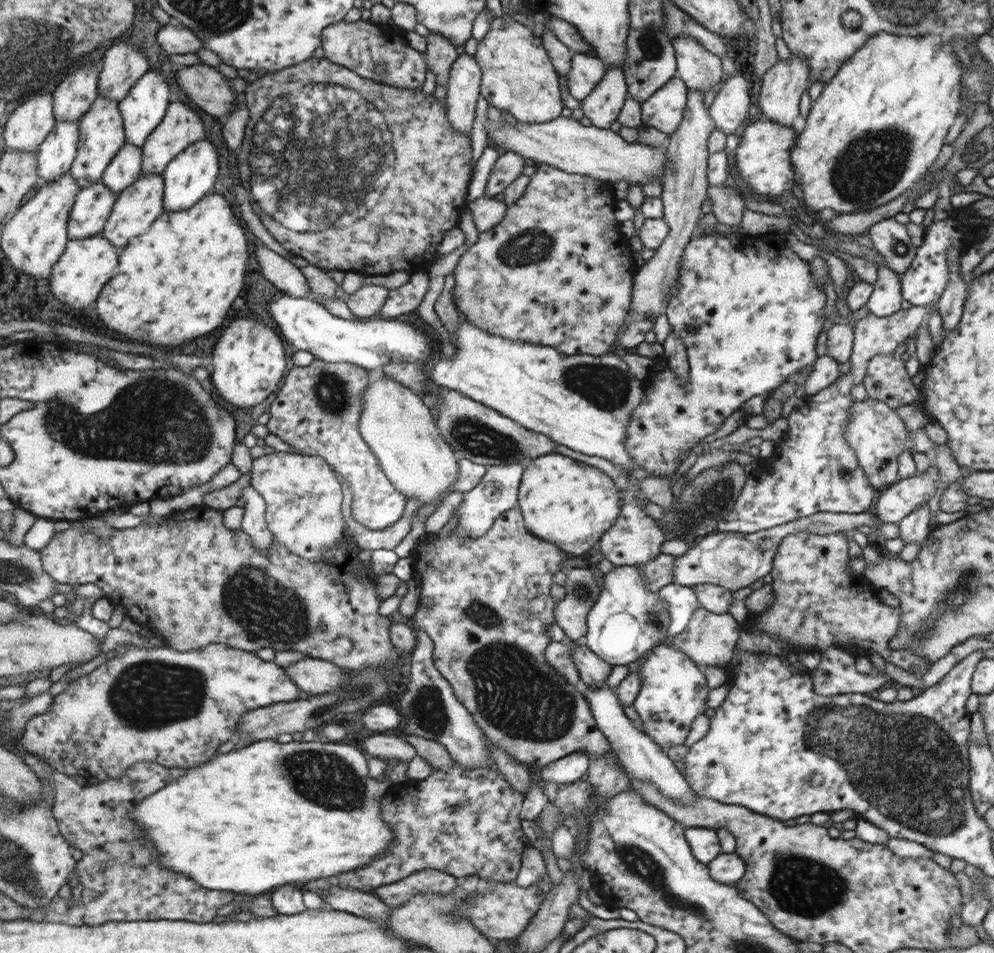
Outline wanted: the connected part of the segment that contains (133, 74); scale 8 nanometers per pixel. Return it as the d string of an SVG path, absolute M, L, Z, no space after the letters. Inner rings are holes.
M125 38L125 41L119 41L105 51L102 61L99 94L103 98L121 102L129 96L135 83L149 71L149 58L145 56L145 52L141 48L129 43L127 38Z

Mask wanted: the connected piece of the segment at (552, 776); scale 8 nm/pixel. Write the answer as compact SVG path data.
M577 751L553 763L549 763L541 769L541 781L553 782L553 784L573 784L580 780L588 771L590 758L585 751Z

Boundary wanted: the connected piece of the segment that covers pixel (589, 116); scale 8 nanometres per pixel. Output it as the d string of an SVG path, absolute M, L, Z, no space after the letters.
M607 67L601 80L579 104L584 122L595 128L609 129L624 106L625 92L628 91L625 90L626 82L619 67Z

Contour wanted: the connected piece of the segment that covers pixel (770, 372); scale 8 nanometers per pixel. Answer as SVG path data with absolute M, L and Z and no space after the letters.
M714 233L712 235L701 235L694 238L685 246L683 256L680 258L680 275L676 278L673 286L670 288L669 304L665 310L667 323L669 323L670 332L675 332L683 343L686 352L686 360L688 363L687 379L685 381L675 382L675 378L671 376L671 369L661 368L657 372L657 366L652 366L651 372L655 372L655 378L649 378L649 388L646 394L642 396L640 406L634 408L632 418L628 424L628 430L625 432L625 448L629 452L630 457L640 466L643 475L651 475L656 477L666 477L672 475L677 467L678 458L687 450L693 448L707 434L716 432L721 426L721 420L725 420L727 416L733 414L735 410L742 407L745 400L749 400L750 396L769 395L770 392L781 385L786 380L792 380L798 375L802 368L807 365L813 365L817 354L815 354L815 340L825 324L825 316L823 316L823 306L825 306L825 294L823 290L815 288L814 278L810 272L807 272L807 264L797 258L789 248L785 248L779 242L769 242L763 238L753 238L753 247L745 245L741 240L739 244L733 246L731 240L722 234Z

